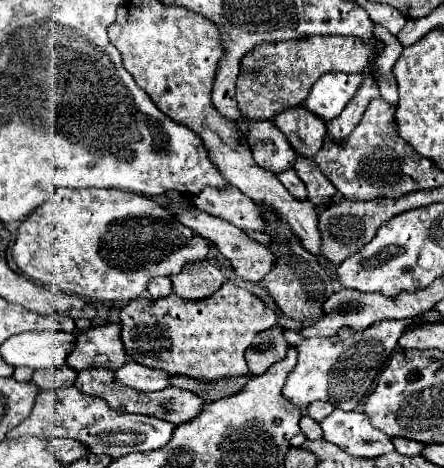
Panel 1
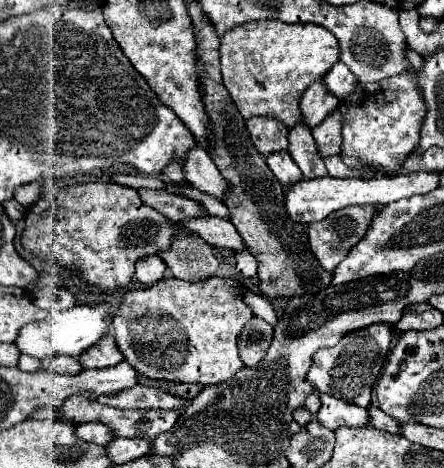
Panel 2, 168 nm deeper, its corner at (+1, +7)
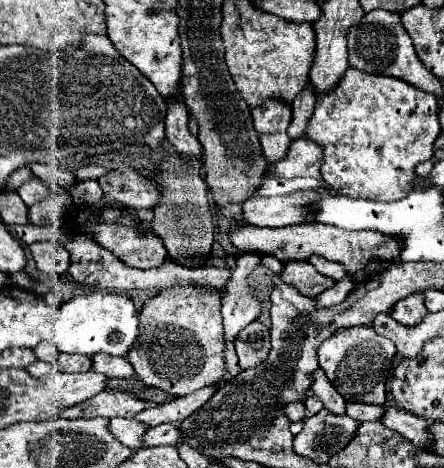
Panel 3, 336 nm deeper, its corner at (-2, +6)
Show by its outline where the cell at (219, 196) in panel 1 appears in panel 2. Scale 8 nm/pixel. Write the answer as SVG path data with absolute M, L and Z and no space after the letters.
M203 147L189 151L183 173L185 173L185 179L195 189L199 189L199 191L203 191L203 193L207 193L219 201L223 201L223 197L227 195L227 189L231 189L227 185L225 177L219 173L215 163L211 161L211 155Z

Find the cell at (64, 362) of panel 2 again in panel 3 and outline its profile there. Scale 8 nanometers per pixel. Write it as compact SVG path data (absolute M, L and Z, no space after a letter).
M60 354L60 368L64 372L88 372L92 368L92 358L82 354Z

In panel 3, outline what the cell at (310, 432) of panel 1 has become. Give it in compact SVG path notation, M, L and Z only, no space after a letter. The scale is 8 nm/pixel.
M298 400L298 402L290 402L290 404L284 406L284 414L286 414L286 418L292 420L292 422L304 420L304 418L306 418L306 408L304 408L304 404L302 404L300 400Z

